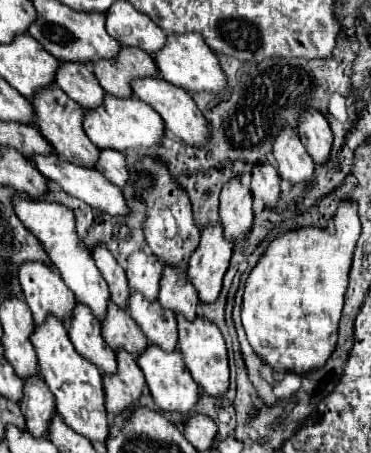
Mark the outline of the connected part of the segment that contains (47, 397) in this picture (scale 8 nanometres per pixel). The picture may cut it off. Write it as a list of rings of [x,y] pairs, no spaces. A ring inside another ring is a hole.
[[[33,377],[25,381],[23,389],[23,399],[21,399],[21,411],[27,419],[27,429],[31,431],[33,437],[49,437],[49,423],[55,409],[55,399],[49,387],[43,383],[41,377]]]

